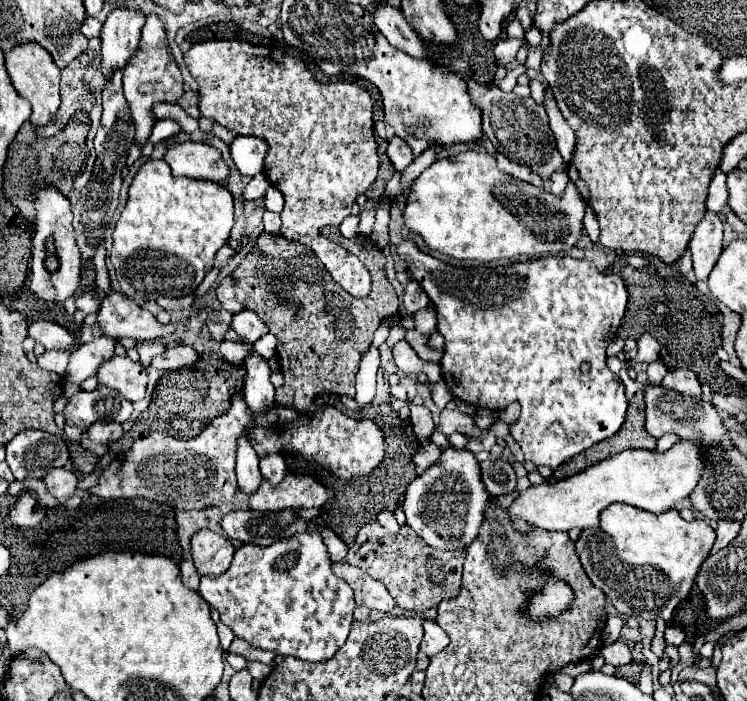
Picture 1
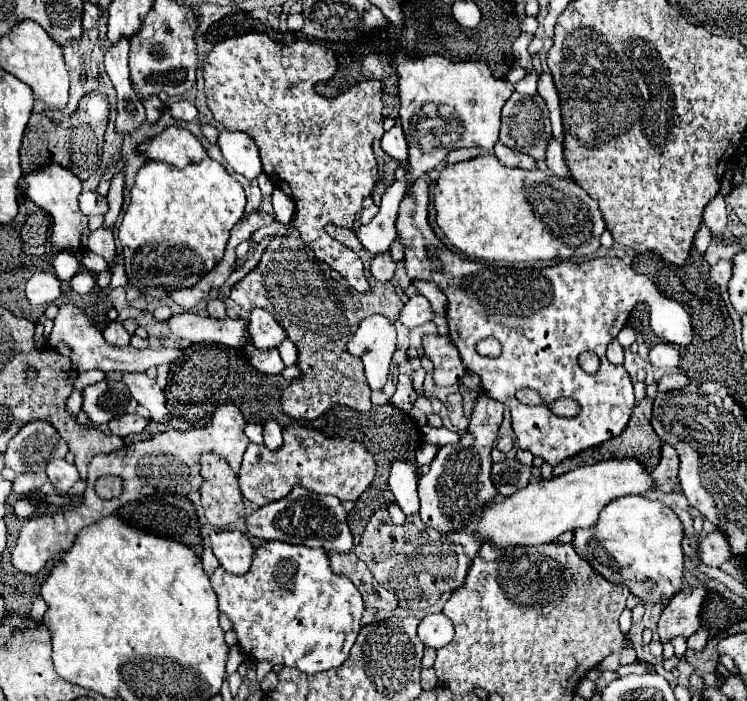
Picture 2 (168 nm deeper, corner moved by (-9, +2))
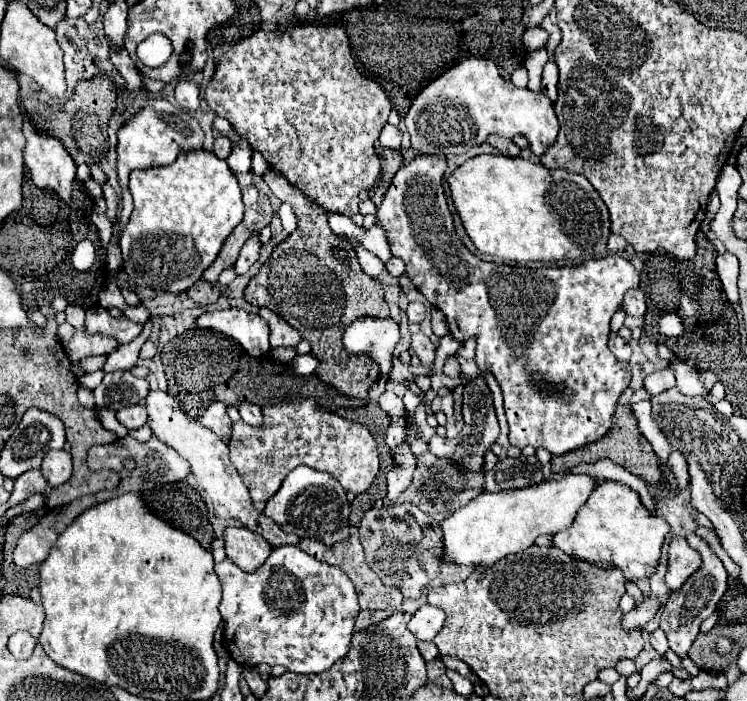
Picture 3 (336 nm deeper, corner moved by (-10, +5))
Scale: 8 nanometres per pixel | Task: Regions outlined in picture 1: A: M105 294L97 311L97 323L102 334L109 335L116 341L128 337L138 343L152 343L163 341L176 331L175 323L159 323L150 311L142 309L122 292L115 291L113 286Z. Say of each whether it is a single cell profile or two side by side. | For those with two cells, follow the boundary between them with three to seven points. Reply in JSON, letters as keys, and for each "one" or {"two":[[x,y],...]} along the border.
{"A":"one"}

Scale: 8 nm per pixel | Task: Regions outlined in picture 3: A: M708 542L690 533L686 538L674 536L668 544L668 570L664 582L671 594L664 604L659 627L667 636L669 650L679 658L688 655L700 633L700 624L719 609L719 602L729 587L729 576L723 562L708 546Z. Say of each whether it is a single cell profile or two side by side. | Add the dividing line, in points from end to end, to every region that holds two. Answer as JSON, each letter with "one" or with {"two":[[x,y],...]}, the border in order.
{"A":{"two":[[686,538],[687,543],[699,556],[700,564],[683,584],[671,593]]}}

